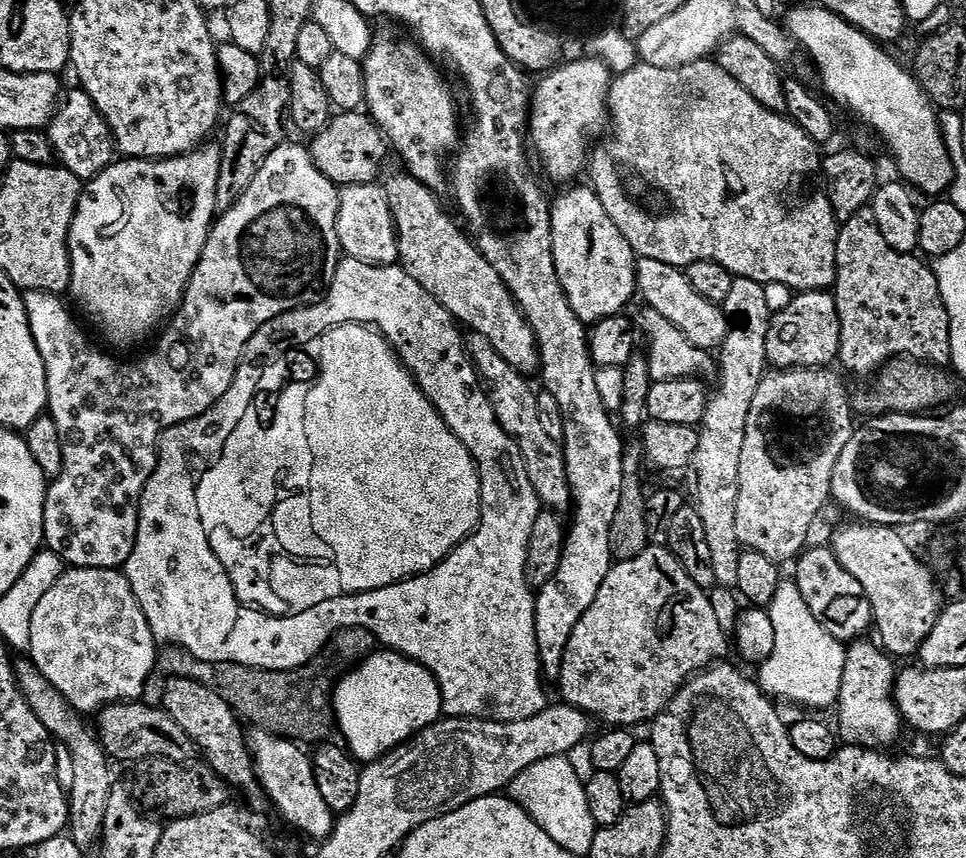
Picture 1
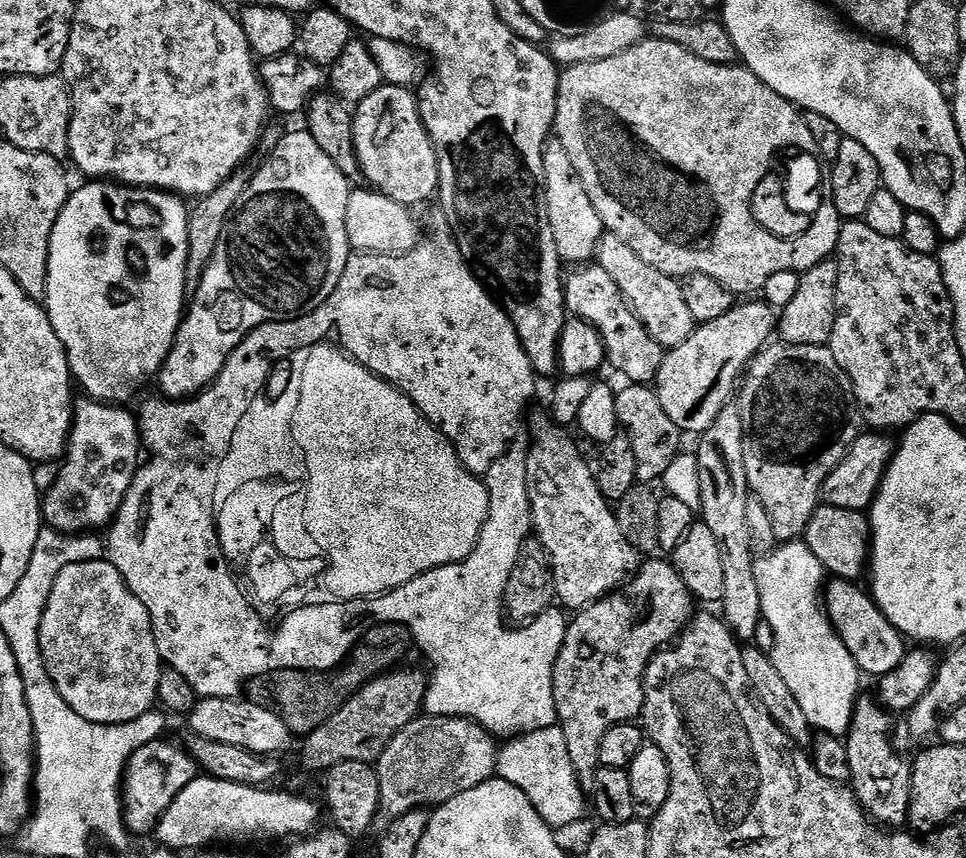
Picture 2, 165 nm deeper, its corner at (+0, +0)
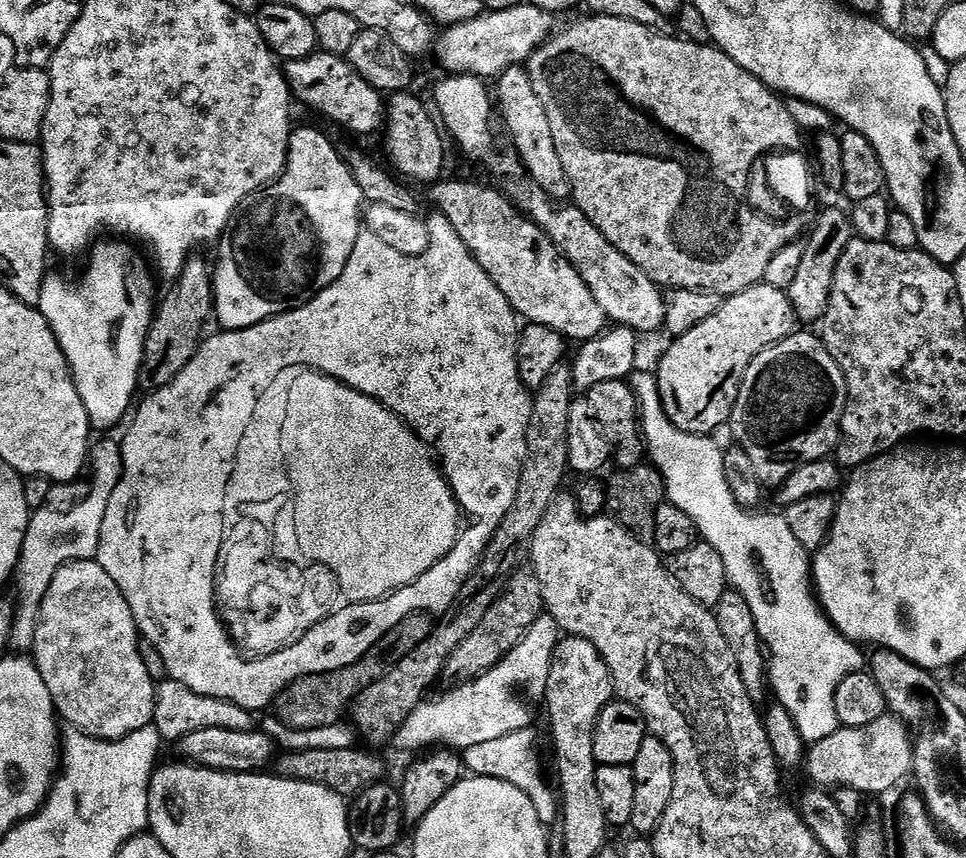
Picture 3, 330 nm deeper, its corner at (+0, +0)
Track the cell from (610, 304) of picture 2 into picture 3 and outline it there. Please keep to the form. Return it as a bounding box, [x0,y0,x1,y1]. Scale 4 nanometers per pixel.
[430,179,610,342]

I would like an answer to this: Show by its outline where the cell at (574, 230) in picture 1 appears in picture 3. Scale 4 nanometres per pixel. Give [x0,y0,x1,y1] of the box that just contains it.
[494,67,572,202]

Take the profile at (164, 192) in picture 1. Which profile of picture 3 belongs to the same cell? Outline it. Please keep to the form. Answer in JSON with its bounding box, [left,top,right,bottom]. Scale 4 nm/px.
[38,238,158,434]

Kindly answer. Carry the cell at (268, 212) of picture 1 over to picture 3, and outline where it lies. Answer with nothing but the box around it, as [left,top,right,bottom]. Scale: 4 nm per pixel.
[212,127,365,332]

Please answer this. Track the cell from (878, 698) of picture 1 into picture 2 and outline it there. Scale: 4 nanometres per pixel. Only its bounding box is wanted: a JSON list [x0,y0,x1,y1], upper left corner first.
[846,695,912,830]

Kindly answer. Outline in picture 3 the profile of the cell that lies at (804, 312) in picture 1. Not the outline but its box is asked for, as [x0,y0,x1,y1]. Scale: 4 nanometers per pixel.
[786,208,854,326]

